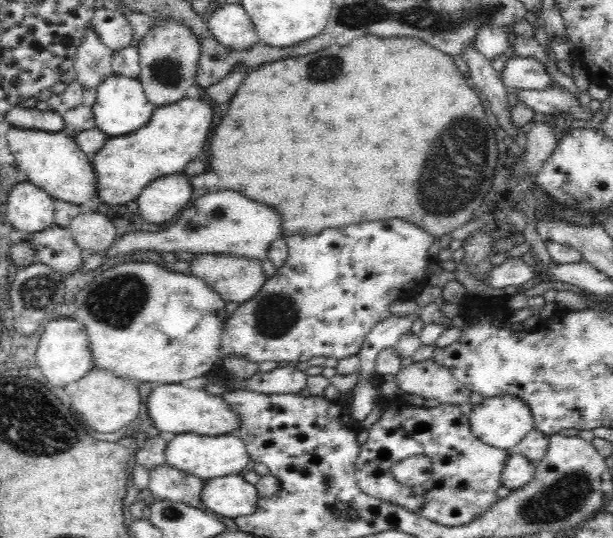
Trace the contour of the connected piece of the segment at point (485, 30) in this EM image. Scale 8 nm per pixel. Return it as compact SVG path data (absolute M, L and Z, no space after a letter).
M484 24L477 30L473 44L486 59L494 61L500 55L508 55L511 48L512 34L498 25Z

